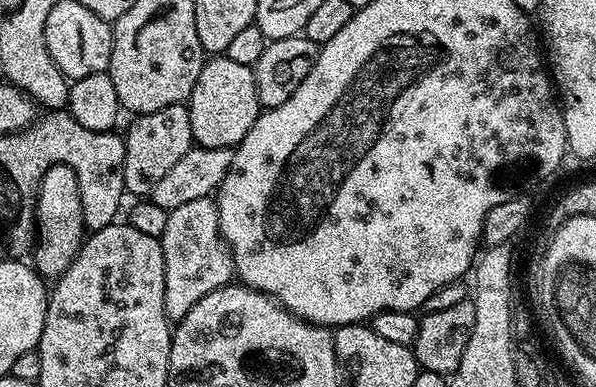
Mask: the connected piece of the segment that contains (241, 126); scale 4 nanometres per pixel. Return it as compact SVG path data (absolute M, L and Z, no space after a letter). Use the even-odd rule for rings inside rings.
M224 54L206 59L189 95L187 107L191 114L191 134L196 147L236 148L239 142L243 142L247 130L255 126L263 111L255 90L252 67L231 62L231 58Z

